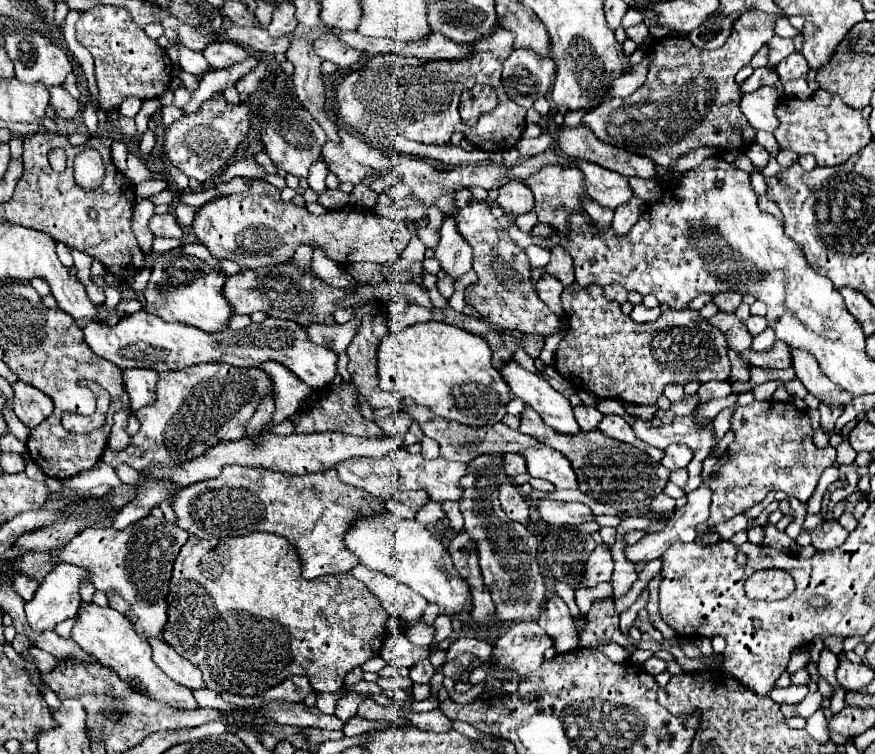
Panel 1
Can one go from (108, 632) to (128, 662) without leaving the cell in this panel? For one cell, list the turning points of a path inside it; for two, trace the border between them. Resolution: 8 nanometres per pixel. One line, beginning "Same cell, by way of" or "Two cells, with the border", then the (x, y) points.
Same cell, by way of (116, 650)

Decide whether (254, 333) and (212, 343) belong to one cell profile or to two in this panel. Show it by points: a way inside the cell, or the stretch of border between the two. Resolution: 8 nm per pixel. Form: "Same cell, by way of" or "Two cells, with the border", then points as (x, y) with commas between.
Same cell, by way of (232, 340)

